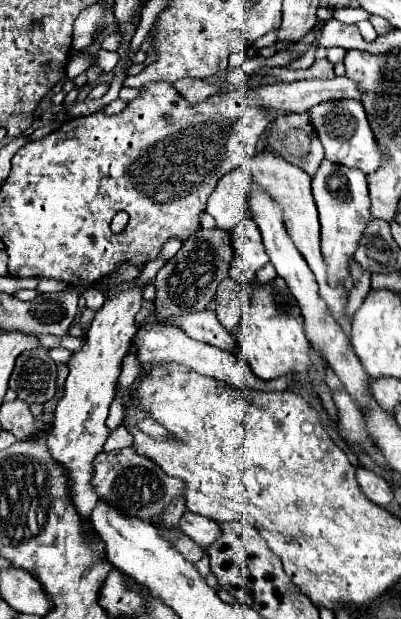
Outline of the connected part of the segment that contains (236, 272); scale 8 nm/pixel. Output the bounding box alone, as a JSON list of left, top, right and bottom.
[229,219,269,283]

